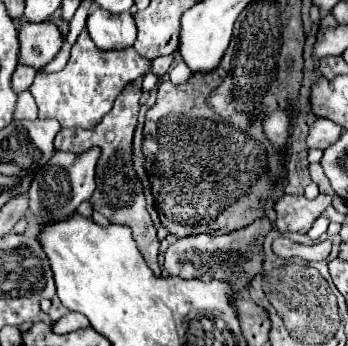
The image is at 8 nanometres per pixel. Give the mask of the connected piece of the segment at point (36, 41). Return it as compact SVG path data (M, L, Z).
M26 22L20 28L20 64L42 68L62 48L62 34L52 22Z

